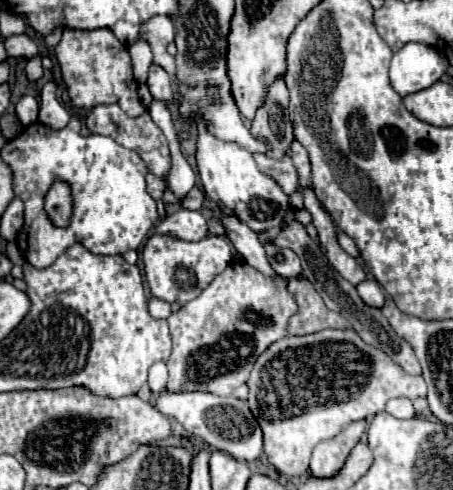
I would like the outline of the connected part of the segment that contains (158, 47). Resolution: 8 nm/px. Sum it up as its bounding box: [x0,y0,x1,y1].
[142,17,176,75]

